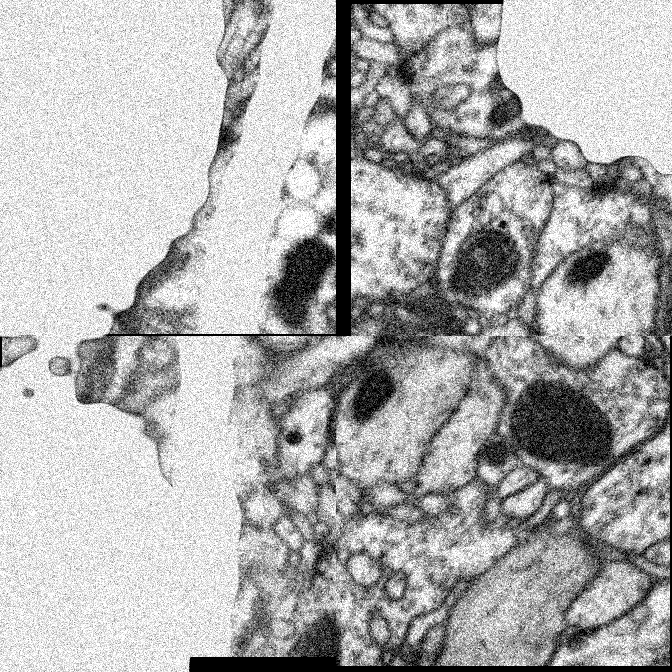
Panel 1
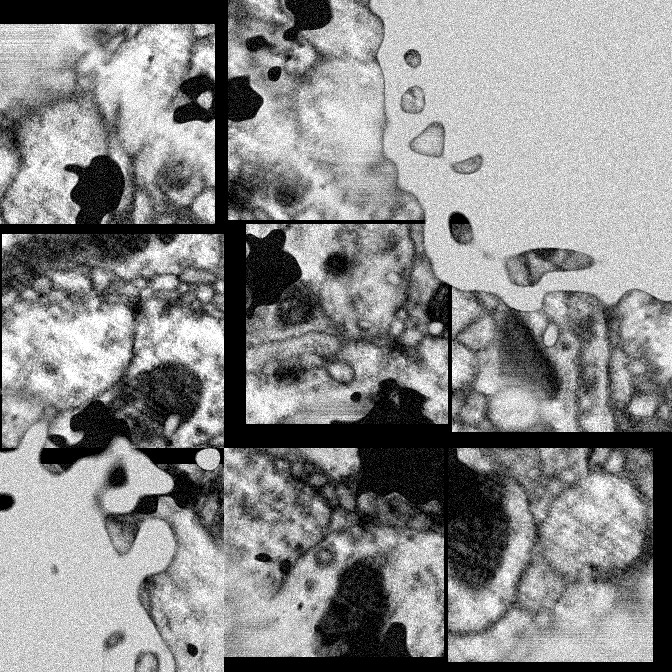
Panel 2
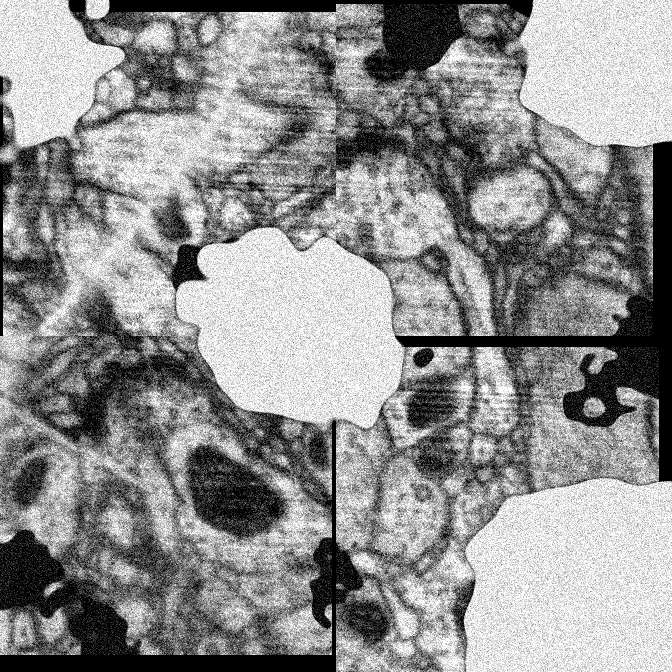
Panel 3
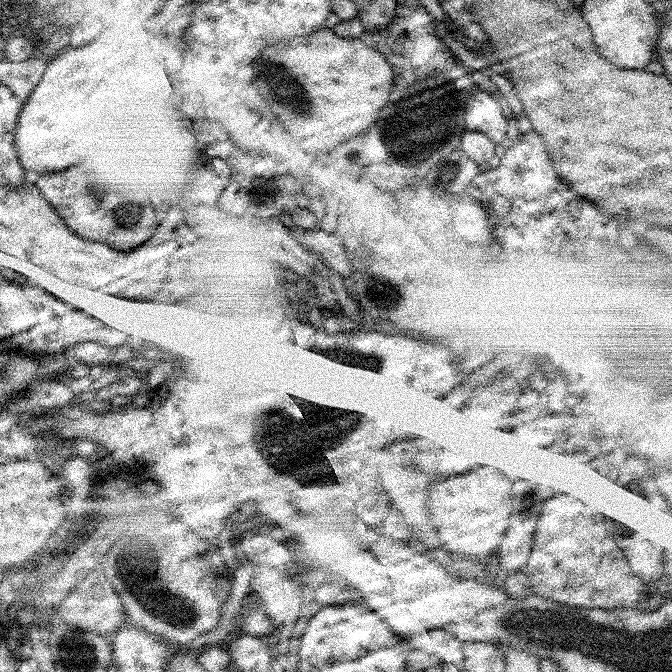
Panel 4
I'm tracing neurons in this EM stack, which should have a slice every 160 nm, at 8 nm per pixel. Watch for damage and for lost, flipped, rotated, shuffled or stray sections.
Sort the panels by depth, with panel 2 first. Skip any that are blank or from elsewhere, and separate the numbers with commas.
2, 1, 4, 3

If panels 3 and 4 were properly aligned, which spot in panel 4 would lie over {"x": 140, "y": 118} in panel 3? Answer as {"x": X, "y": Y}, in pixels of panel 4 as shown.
{"x": 31, "y": 98}

